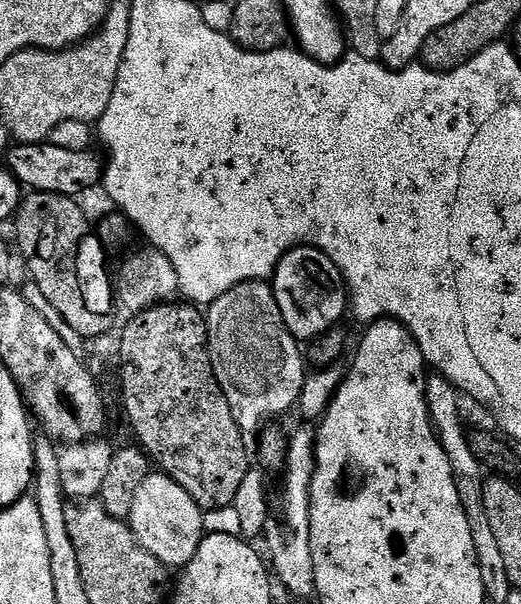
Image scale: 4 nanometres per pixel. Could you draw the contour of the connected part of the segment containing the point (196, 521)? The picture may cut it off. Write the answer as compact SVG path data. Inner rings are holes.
M150 472L135 495L127 525L137 537L137 545L146 550L166 568L184 568L195 556L205 537L204 513L195 500L178 484L160 472Z

